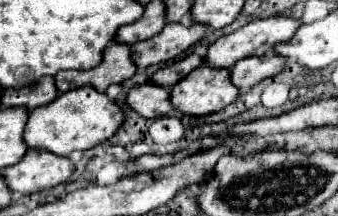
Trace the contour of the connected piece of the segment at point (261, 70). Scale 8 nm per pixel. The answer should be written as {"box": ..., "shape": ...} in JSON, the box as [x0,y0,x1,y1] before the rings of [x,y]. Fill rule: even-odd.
{"box":[231,53,285,91],"shape":[[[275,53],[273,55],[263,55],[263,57],[247,57],[239,63],[233,65],[231,69],[231,83],[247,91],[255,87],[259,81],[279,75],[279,71],[285,67],[285,59],[279,59]]]}

